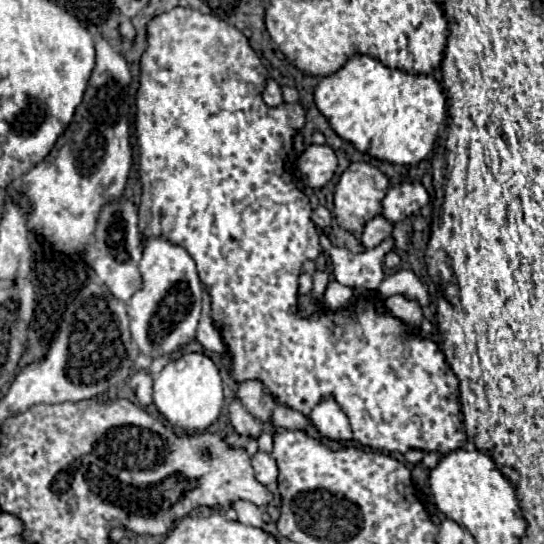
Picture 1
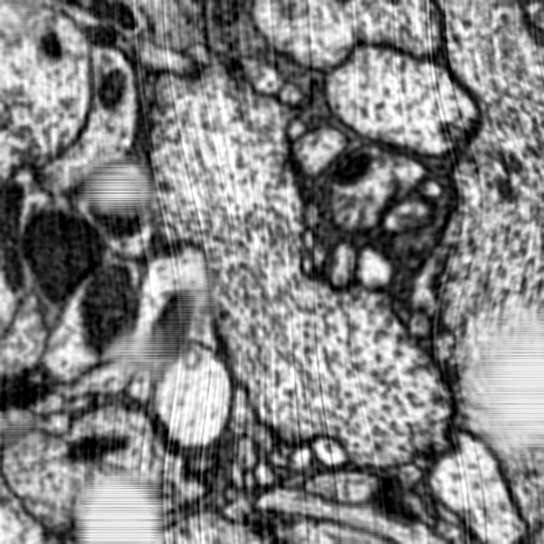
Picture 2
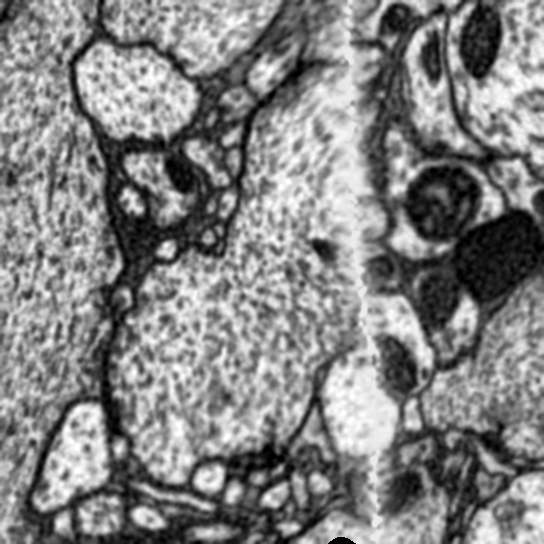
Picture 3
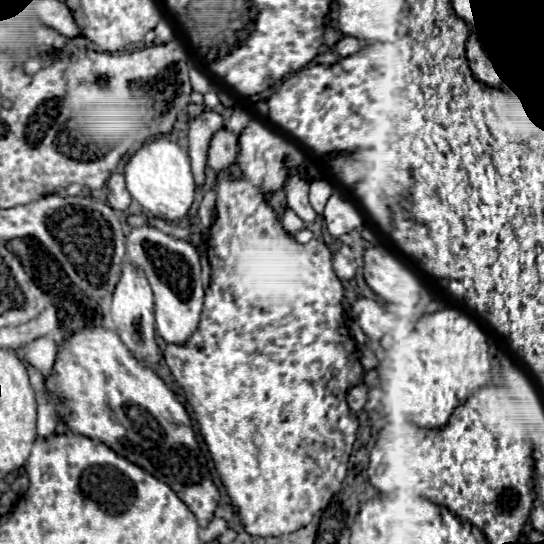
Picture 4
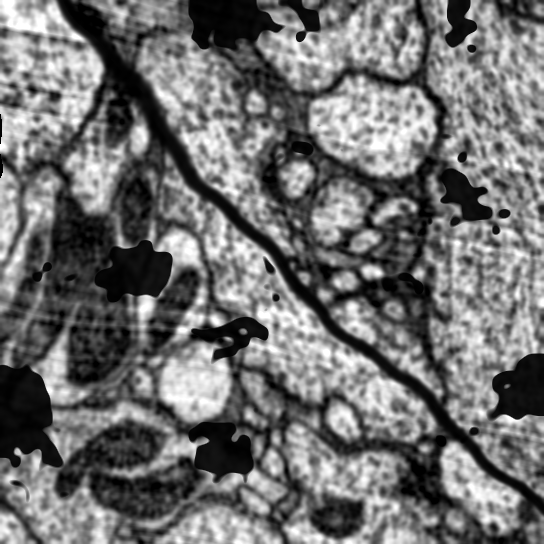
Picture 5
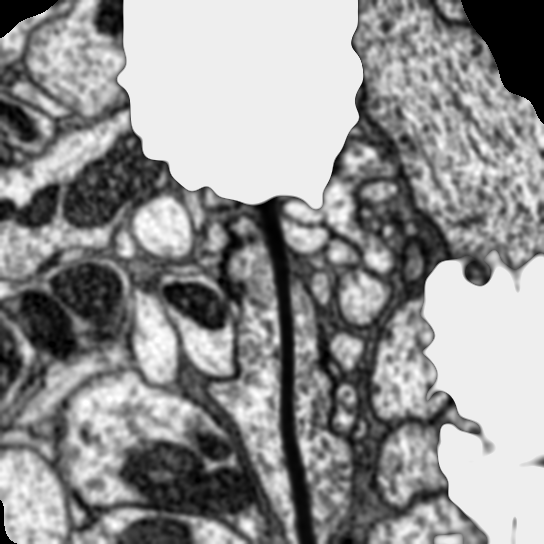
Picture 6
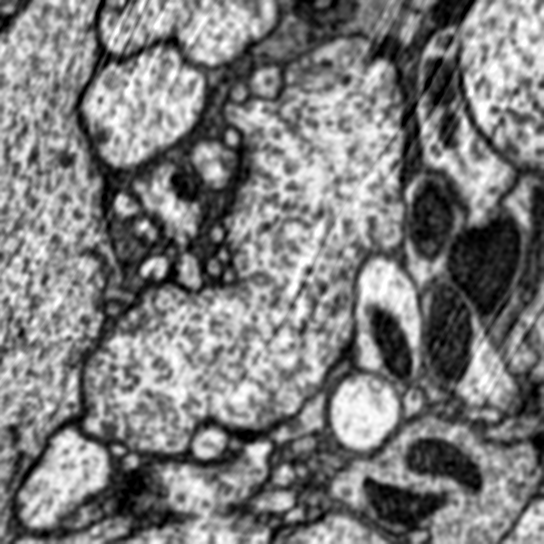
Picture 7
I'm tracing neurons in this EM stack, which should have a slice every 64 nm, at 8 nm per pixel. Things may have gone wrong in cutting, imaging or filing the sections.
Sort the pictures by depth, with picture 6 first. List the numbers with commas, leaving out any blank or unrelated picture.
6, 4, 1, 5, 7, 2, 3

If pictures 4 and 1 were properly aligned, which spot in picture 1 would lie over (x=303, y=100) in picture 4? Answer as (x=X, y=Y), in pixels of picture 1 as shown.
(x=381, y=418)

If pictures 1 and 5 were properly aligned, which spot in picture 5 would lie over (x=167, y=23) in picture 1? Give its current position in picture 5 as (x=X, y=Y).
(x=148, y=37)

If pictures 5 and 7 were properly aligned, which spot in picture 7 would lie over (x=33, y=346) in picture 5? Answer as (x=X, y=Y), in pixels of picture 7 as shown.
(x=507, y=348)

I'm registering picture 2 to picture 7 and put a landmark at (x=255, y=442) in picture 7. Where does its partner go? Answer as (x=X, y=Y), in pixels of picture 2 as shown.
(x=288, y=439)

